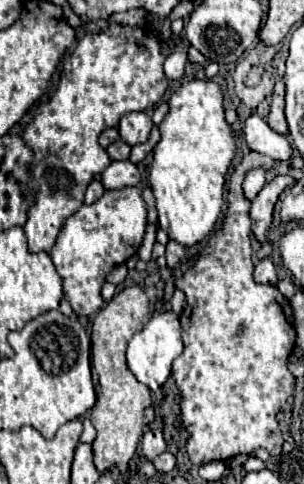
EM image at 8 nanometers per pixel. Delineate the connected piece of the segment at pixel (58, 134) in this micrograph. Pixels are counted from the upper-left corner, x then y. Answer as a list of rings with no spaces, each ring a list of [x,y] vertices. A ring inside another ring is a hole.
[[[110,24],[110,28],[102,34],[86,34],[78,44],[76,48],[62,60],[62,72],[60,72],[60,82],[58,82],[58,88],[54,92],[54,96],[46,102],[46,104],[40,104],[38,110],[36,110],[36,116],[32,120],[32,124],[22,132],[22,138],[24,142],[34,150],[34,162],[30,164],[30,176],[32,176],[32,182],[30,182],[30,190],[34,190],[36,194],[36,202],[34,206],[30,208],[30,214],[28,214],[28,222],[24,226],[24,232],[26,232],[26,238],[28,238],[28,250],[30,252],[50,252],[62,226],[64,226],[64,220],[68,216],[72,216],[74,212],[80,210],[80,206],[84,204],[84,192],[86,192],[86,186],[92,182],[92,178],[96,174],[100,174],[108,164],[110,164],[110,158],[108,154],[104,152],[104,148],[98,144],[98,136],[102,130],[106,128],[112,128],[112,126],[118,126],[120,118],[128,112],[134,112],[134,110],[152,110],[164,96],[166,88],[168,88],[168,80],[164,76],[164,70],[162,70],[162,62],[164,62],[164,54],[162,54],[162,40],[156,32],[150,32],[150,30],[140,30],[140,28],[130,28],[130,26],[120,26],[120,24]]]

